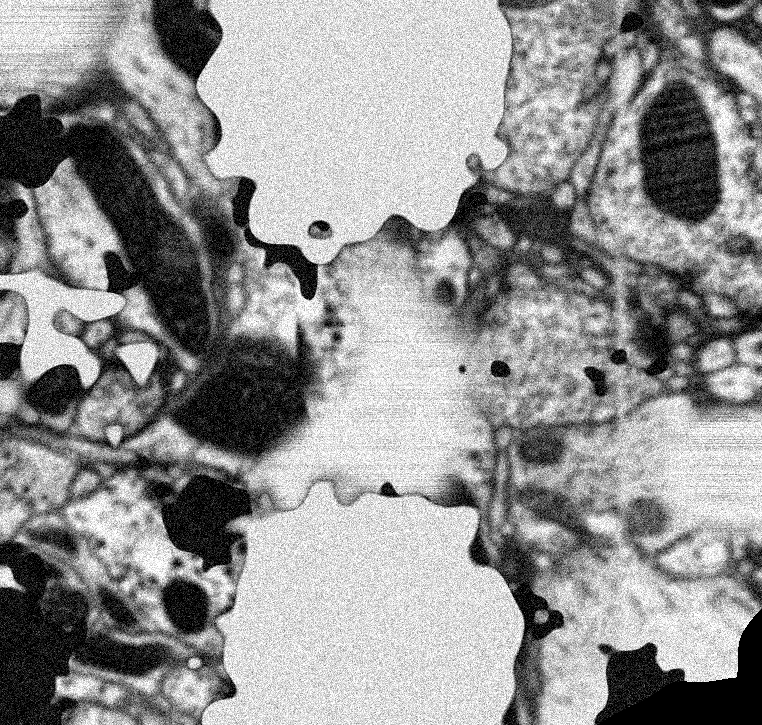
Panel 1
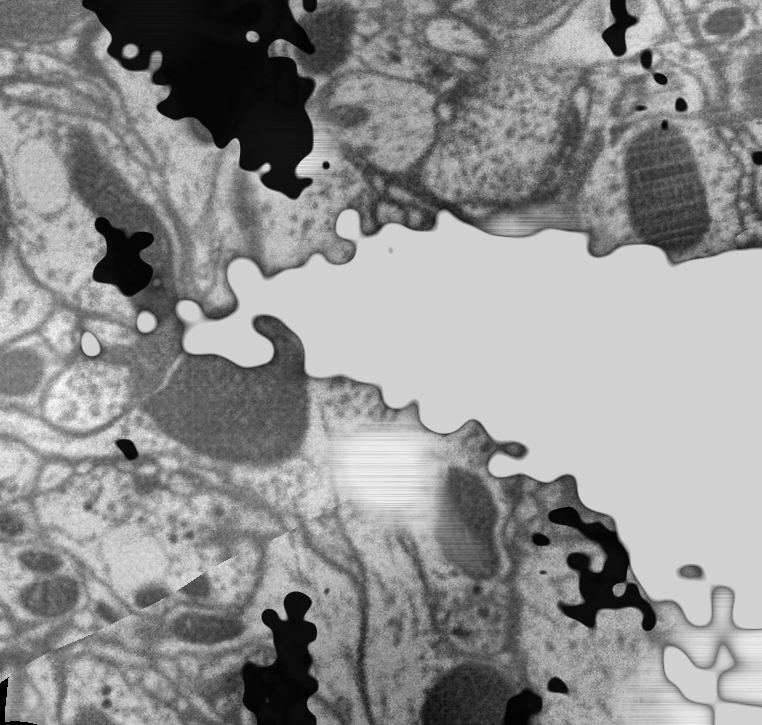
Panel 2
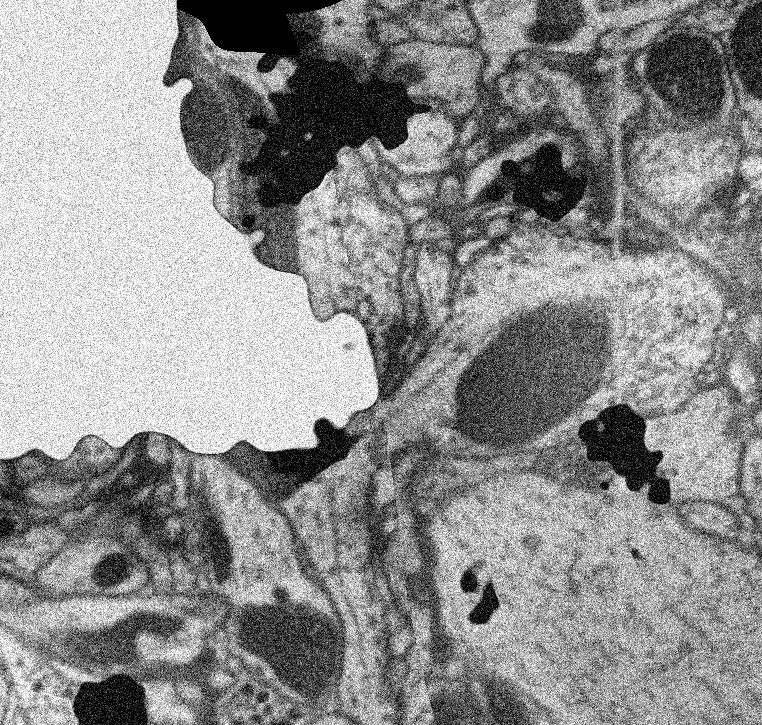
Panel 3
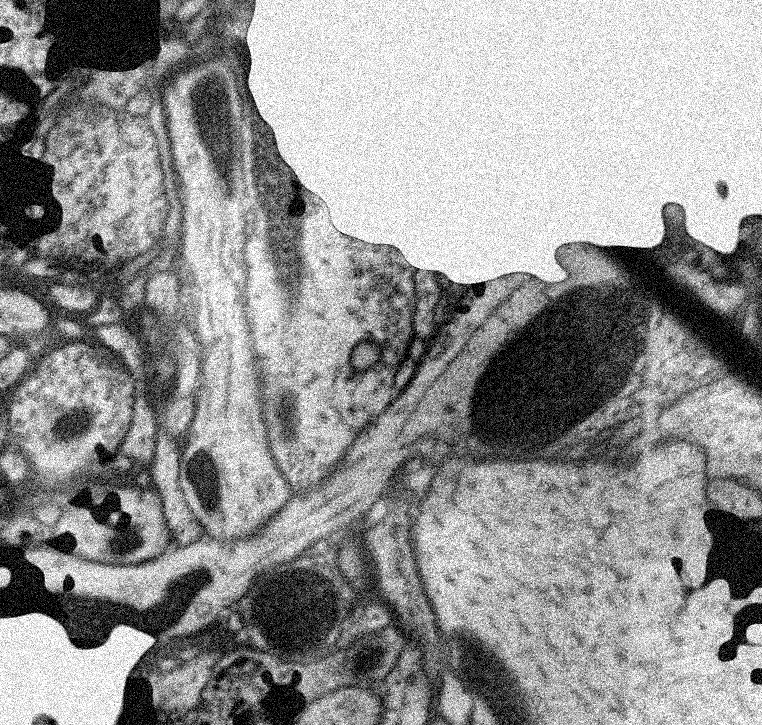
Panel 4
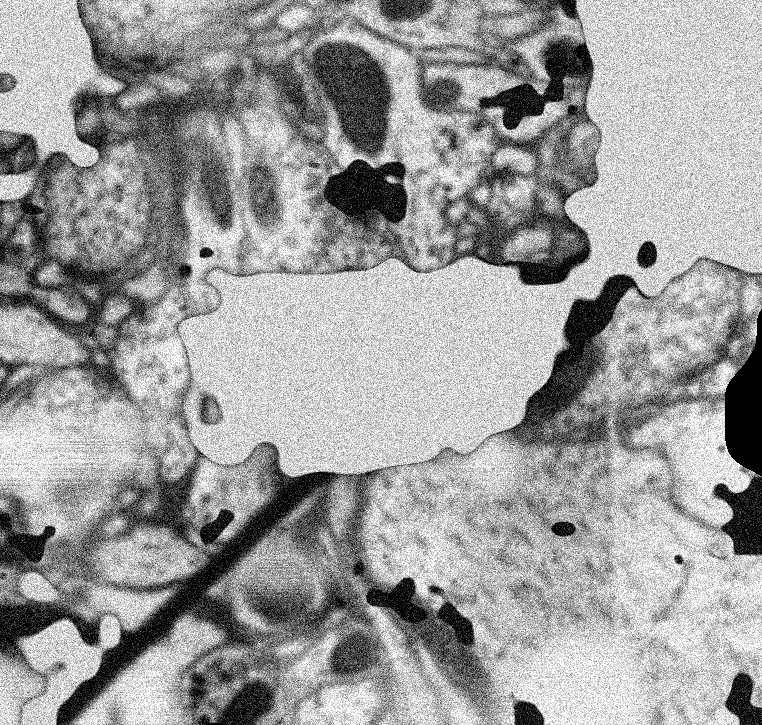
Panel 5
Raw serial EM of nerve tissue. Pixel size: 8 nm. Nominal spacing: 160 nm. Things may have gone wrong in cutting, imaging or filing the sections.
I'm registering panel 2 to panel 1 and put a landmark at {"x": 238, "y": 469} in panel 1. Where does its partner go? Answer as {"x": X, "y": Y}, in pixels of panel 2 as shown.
{"x": 218, "y": 459}

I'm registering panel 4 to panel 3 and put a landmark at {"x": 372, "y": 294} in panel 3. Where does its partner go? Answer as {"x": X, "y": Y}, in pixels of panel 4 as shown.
{"x": 394, "y": 295}

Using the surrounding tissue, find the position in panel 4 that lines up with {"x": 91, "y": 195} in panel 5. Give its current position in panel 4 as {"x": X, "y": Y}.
{"x": 94, "y": 178}

